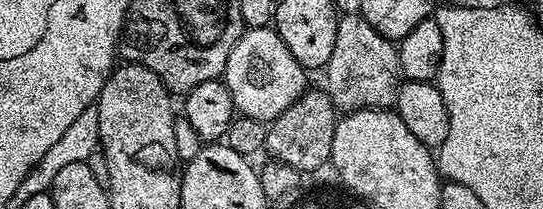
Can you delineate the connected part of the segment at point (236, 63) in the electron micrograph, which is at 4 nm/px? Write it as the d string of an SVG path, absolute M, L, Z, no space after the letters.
M273 26L251 27L243 30L226 62L224 82L232 93L234 109L238 115L269 121L280 117L308 89L307 68L301 67L288 53L288 45Z

